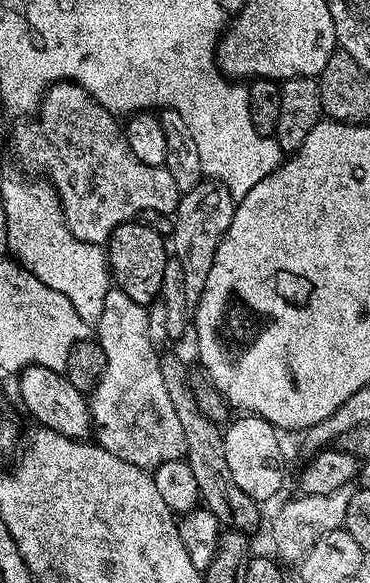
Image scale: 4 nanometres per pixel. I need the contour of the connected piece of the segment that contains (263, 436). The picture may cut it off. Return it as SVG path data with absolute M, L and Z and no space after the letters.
M255 415L237 417L240 418L229 429L227 427L223 430L227 466L230 467L230 472L234 475L234 483L257 503L264 503L264 501L270 500L284 485L284 453L280 450L281 434L275 425L261 417Z

